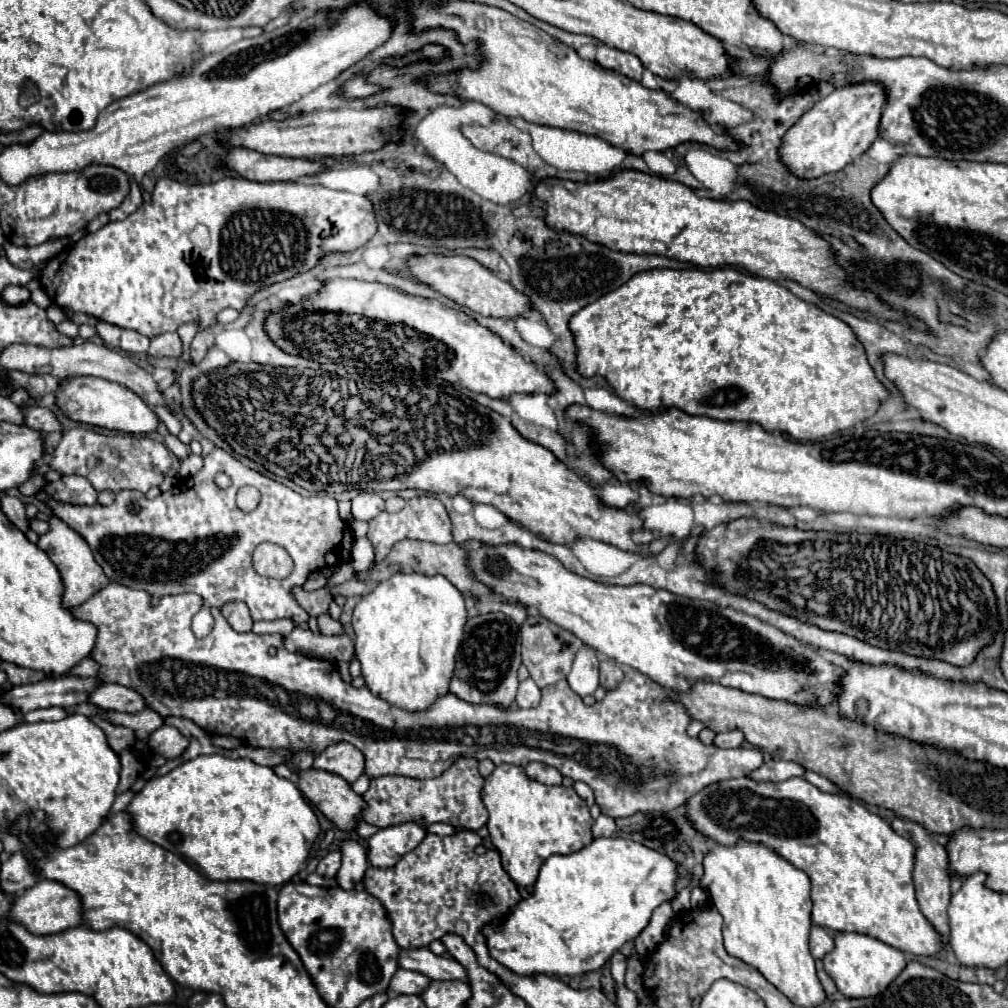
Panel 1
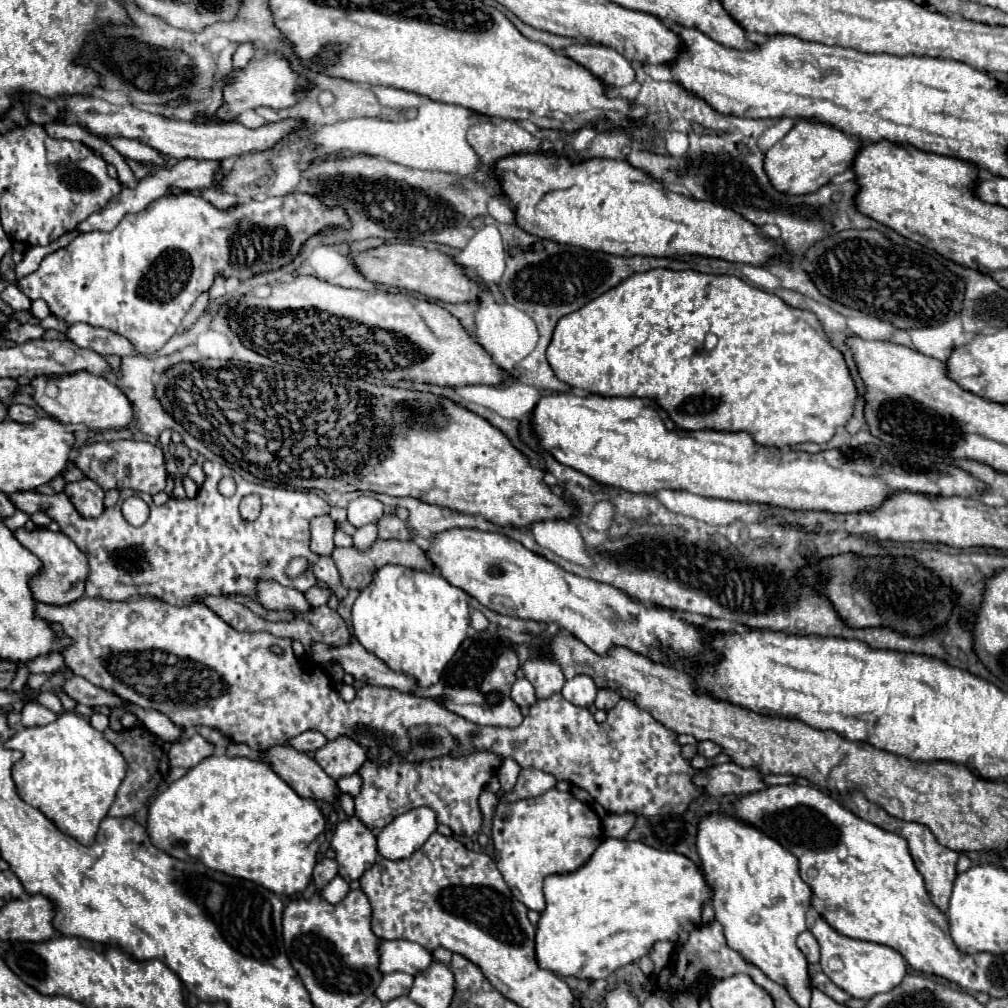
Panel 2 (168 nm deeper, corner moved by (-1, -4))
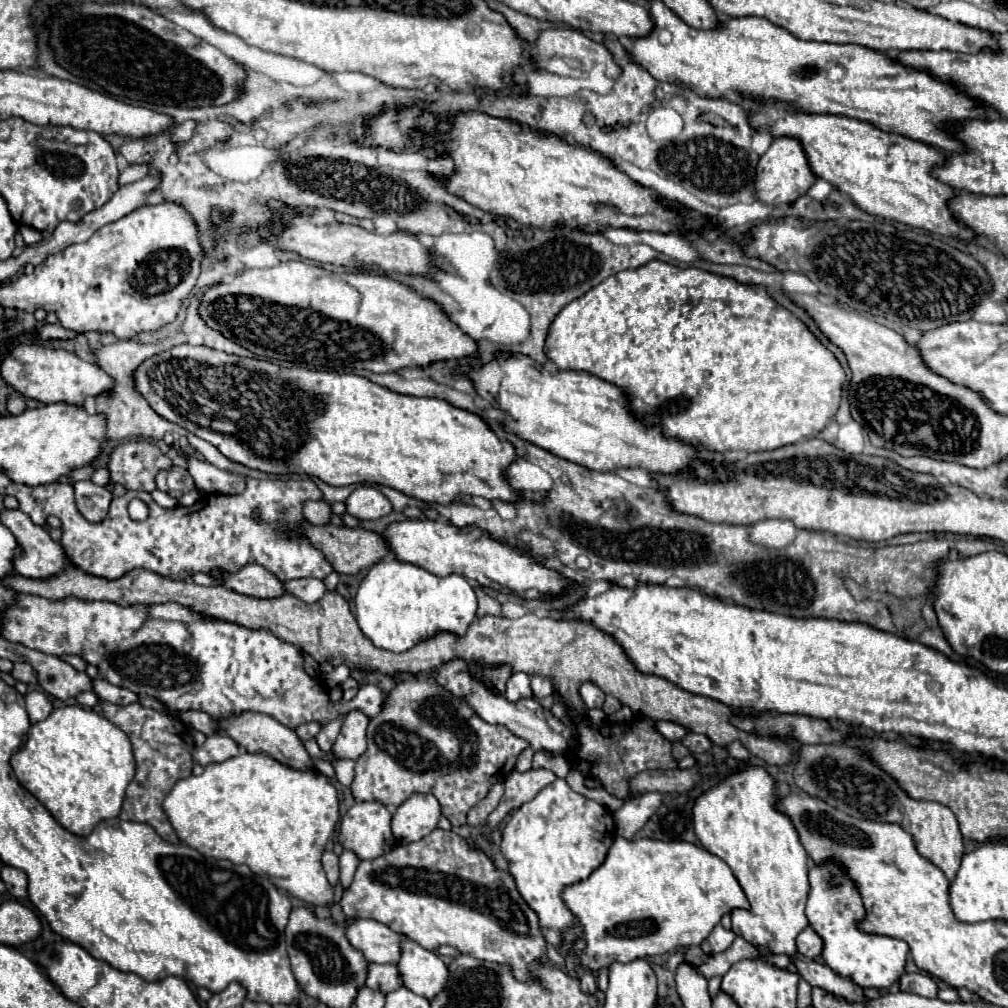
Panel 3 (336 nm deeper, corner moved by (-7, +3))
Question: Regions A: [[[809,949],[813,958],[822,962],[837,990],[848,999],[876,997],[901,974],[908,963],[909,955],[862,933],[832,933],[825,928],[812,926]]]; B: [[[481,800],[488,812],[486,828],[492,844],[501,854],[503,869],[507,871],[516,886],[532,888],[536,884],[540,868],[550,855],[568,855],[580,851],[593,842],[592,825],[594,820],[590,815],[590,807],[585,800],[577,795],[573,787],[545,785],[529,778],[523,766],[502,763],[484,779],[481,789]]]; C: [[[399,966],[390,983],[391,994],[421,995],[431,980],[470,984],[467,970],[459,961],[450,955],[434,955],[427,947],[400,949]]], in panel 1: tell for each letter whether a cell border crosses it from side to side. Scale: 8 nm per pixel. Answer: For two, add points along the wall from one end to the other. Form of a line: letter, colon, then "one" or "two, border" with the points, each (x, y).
A: two, border (833, 933), (834, 947), (820, 960)
B: one
C: two, border (400, 968), (423, 972), (432, 979)

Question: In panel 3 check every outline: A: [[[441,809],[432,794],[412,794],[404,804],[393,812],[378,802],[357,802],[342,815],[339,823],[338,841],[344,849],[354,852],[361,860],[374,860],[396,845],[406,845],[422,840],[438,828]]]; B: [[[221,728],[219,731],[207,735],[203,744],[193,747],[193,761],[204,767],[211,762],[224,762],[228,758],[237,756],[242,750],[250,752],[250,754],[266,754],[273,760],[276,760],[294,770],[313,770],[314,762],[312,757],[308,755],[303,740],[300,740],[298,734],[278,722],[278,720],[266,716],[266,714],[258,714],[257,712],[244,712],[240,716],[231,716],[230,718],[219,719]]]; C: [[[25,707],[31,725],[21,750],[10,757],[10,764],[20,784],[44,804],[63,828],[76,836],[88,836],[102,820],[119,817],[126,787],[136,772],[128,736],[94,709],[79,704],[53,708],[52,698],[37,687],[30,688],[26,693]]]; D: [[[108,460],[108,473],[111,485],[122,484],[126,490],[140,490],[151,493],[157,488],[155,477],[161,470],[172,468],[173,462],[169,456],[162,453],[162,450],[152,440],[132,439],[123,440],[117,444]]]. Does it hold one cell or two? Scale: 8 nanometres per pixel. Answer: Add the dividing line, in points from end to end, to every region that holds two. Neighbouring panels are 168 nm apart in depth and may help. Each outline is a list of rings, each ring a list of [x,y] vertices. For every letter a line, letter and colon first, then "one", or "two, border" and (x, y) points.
A: two, border (392, 812), (390, 831), (396, 844)
B: two, border (219, 731), (221, 730), (226, 733), (241, 750)
C: two, border (54, 708), (44, 719), (31, 724)
D: one

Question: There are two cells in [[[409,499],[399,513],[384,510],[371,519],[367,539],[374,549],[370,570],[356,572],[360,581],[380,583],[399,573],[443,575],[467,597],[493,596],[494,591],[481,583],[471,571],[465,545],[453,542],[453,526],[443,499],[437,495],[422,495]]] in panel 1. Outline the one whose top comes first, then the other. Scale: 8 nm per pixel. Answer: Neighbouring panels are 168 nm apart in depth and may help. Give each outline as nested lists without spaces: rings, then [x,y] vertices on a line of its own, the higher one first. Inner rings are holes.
[[[422,495],[414,498],[403,503],[405,507],[399,513],[389,513],[390,510],[384,510],[377,517],[371,519],[367,539],[374,549],[374,561],[370,570],[378,567],[390,553],[395,543],[402,539],[414,539],[437,544],[453,542],[453,526],[443,499],[437,495]]]
[[[402,539],[395,543],[387,557],[373,570],[356,572],[356,577],[360,581],[368,583],[380,583],[380,581],[389,579],[392,575],[399,573],[411,574],[420,573],[428,576],[443,575],[450,583],[453,583],[459,592],[467,597],[493,596],[494,591],[481,583],[473,571],[471,571],[469,557],[465,545],[455,542],[446,544],[437,544],[427,541],[418,541],[414,539]]]

